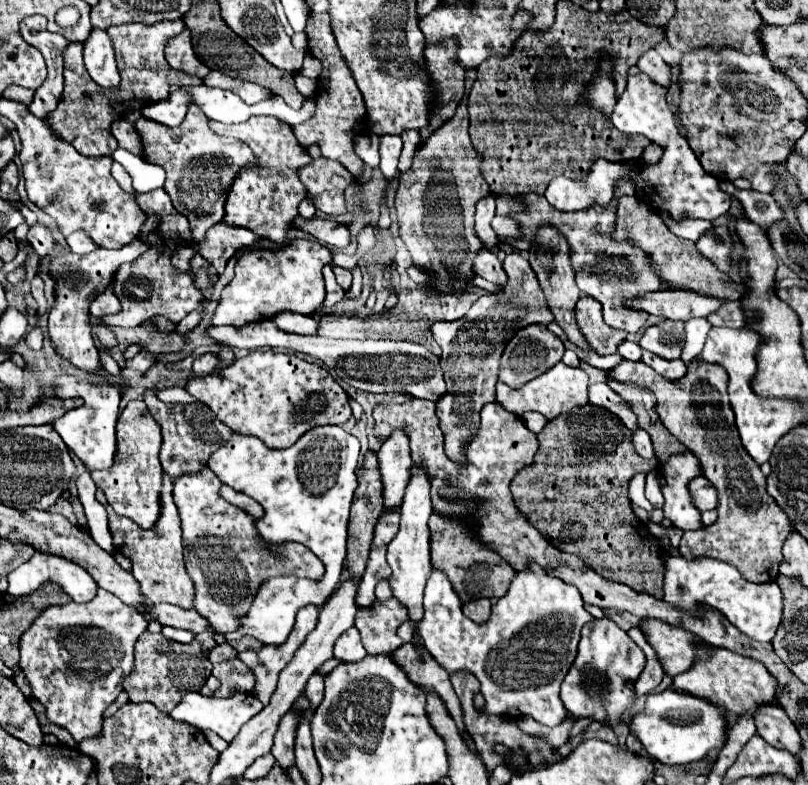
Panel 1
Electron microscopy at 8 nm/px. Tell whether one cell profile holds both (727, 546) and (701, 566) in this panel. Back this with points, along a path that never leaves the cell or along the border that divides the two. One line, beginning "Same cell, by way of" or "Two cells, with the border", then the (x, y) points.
Two cells, with the border (681, 555), (688, 559), (700, 556), (714, 557), (715, 559), (735, 565), (743, 574), (743, 577), (747, 578), (747, 581), (755, 583), (769, 582)

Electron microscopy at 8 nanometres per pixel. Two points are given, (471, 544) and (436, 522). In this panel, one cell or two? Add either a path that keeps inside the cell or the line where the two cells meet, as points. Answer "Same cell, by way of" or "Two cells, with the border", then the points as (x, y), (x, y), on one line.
Same cell, by way of (461, 537)

